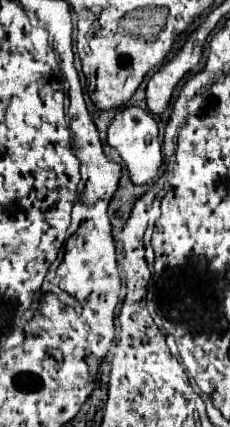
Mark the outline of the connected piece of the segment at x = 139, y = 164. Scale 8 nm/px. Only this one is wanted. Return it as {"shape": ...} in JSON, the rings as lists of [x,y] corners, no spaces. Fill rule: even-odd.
{"shape":[[[127,107],[121,109],[115,119],[109,125],[109,137],[107,143],[121,155],[121,159],[125,161],[125,167],[129,171],[129,179],[133,185],[143,185],[149,183],[157,177],[159,167],[163,163],[163,155],[161,155],[161,143],[159,143],[159,129],[157,129],[157,121],[151,113],[139,109],[139,107]]]}

